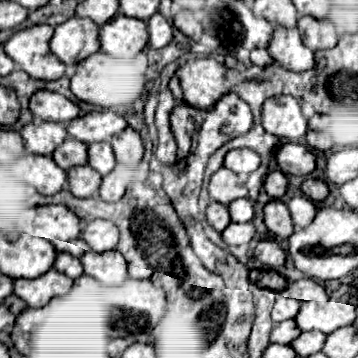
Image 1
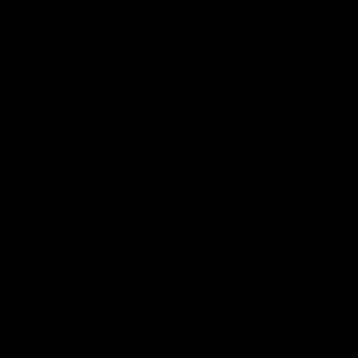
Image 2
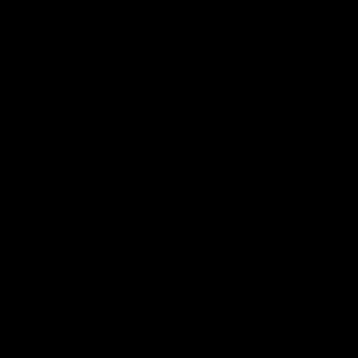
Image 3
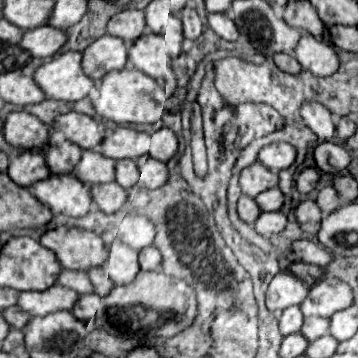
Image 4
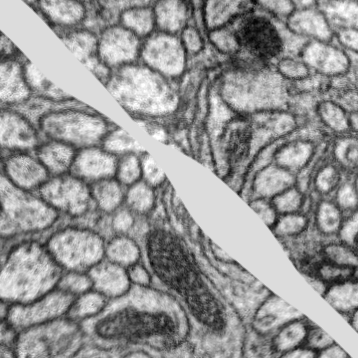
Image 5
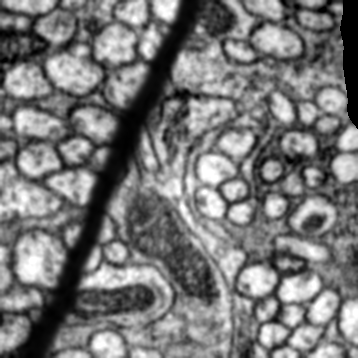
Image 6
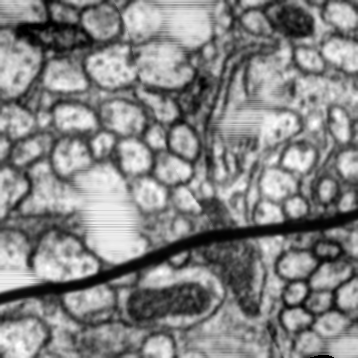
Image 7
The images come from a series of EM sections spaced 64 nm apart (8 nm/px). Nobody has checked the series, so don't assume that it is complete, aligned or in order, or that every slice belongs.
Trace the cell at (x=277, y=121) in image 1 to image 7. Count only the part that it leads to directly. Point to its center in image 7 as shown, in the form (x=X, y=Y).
(x=341, y=127)

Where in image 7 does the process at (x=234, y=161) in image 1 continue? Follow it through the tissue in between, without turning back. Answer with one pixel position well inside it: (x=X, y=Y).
(x=299, y=158)

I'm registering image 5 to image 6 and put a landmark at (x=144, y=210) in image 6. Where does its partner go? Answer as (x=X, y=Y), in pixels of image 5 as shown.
(x=165, y=245)

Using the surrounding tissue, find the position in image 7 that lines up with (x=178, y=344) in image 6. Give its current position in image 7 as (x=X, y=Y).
(x=216, y=345)

